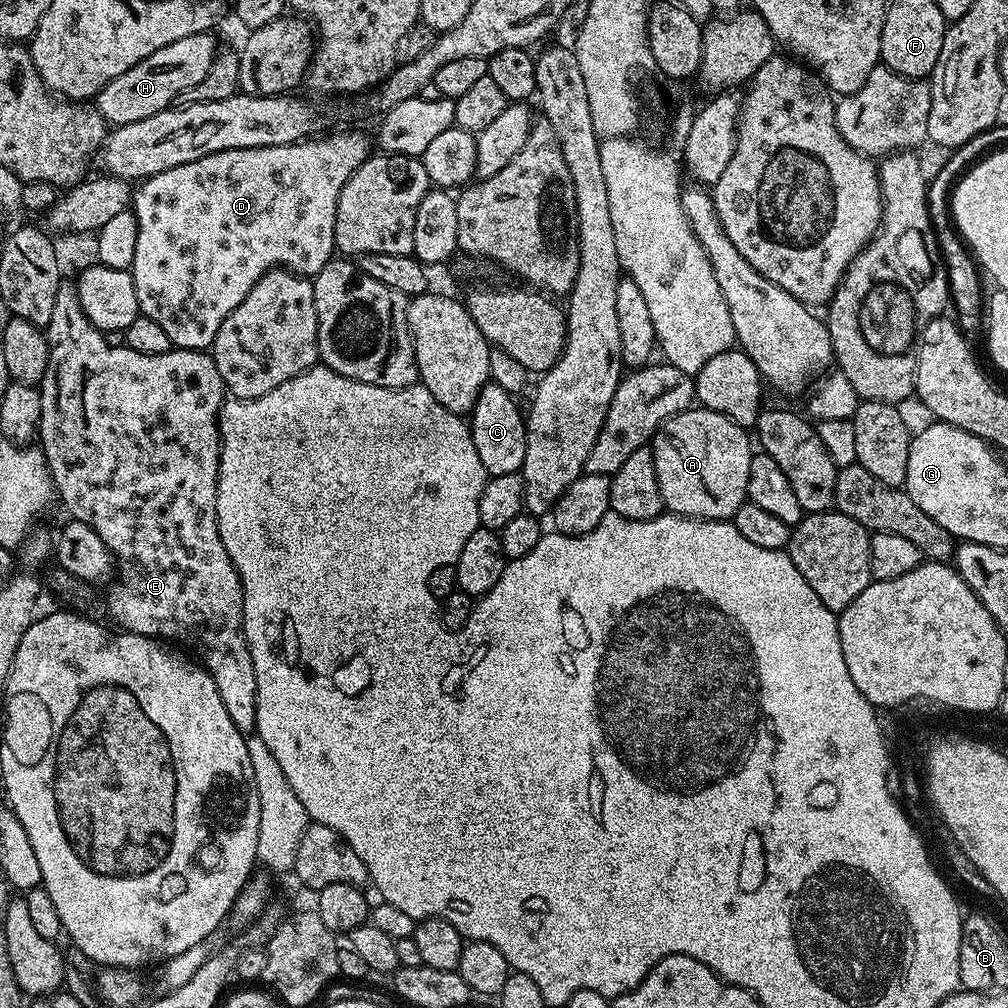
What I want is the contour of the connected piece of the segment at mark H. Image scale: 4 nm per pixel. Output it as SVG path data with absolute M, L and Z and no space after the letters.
M211 31L190 34L190 38L181 38L178 42L170 42L170 46L162 46L162 50L154 50L150 58L138 62L138 66L130 66L126 74L118 74L118 78L109 82L94 97L94 107L112 126L142 122L142 118L150 118L150 114L173 107L182 93L198 86L198 82L210 74L210 66L218 51L212 35Z

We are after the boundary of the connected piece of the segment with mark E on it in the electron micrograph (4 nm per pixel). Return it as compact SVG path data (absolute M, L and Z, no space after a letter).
M70 282L61 283L58 290L58 299L54 302L54 314L50 317L50 322L46 329L48 337L48 365L46 366L46 374L44 379L40 381L38 387L40 389L40 397L42 398L42 414L40 415L40 431L38 433L38 444L44 454L44 461L48 463L48 472L52 475L52 483L55 491L58 493L58 500L64 503L64 508L69 513L71 519L78 522L86 522L94 530L94 534L98 534L98 538L102 538L102 542L106 542L106 546L111 550L115 563L118 565L118 576L120 572L120 581L117 584L109 583L108 588L108 612L112 615L111 623L117 629L125 632L133 632L139 636L151 636L159 638L164 642L171 642L173 645L179 646L181 649L187 650L199 663L203 664L205 670L210 674L210 678L214 678L214 686L218 686L218 694L222 697L222 706L226 706L226 714L230 714L230 722L234 722L234 726L238 726L238 730L245 734L252 734L256 731L256 707L258 706L258 682L254 678L254 658L250 658L250 650L248 643L244 637L244 595L242 594L242 582L238 570L234 566L234 562L230 562L230 554L226 554L226 546L222 546L222 538L218 534L218 522L216 521L216 491L218 490L218 466L220 465L220 407L226 402L226 389L222 382L222 374L218 374L218 366L214 366L214 358L204 350L195 348L178 348L173 346L166 354L138 354L138 350L130 350L127 346L123 348L115 348L110 346L104 340L104 333L99 328L95 328L93 324L86 318L86 314L80 305L80 299L76 293L76 284Z

